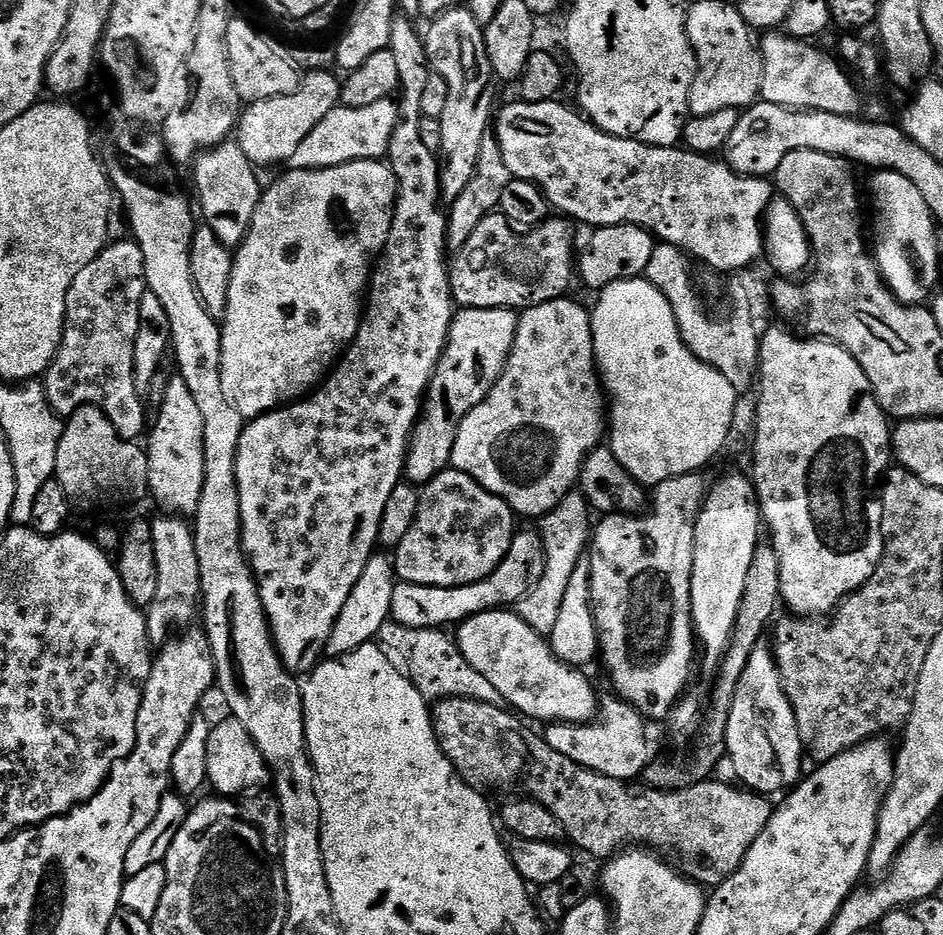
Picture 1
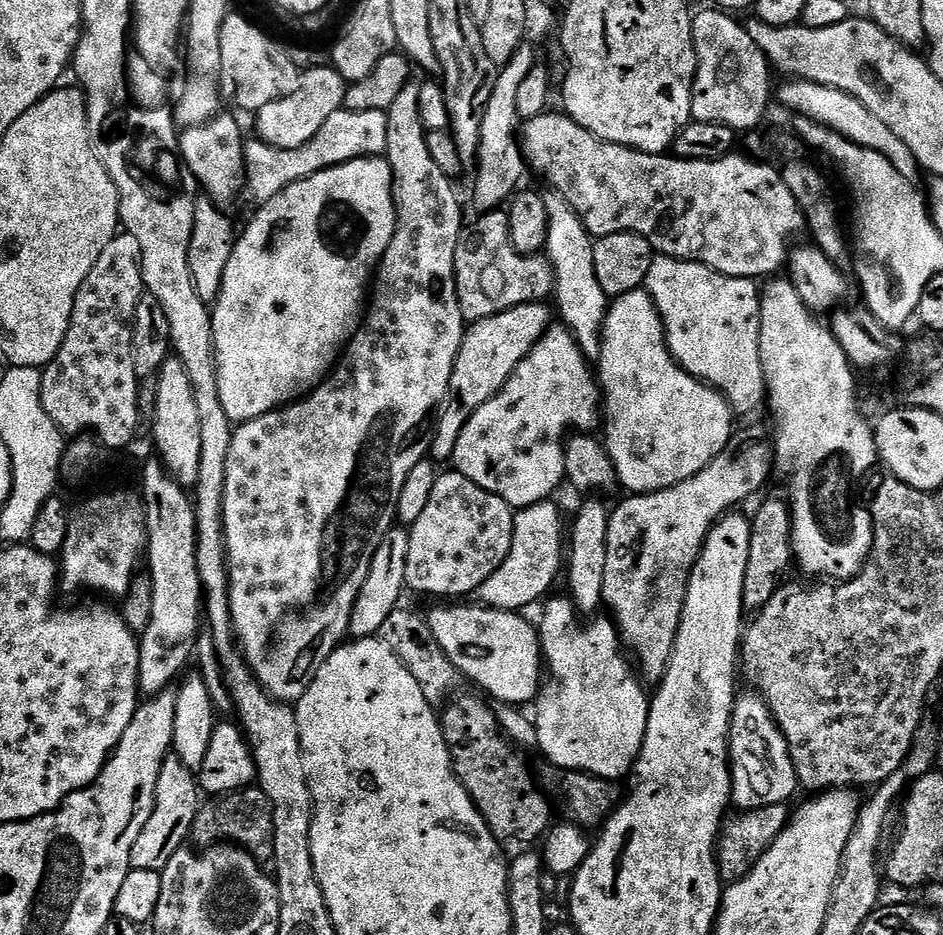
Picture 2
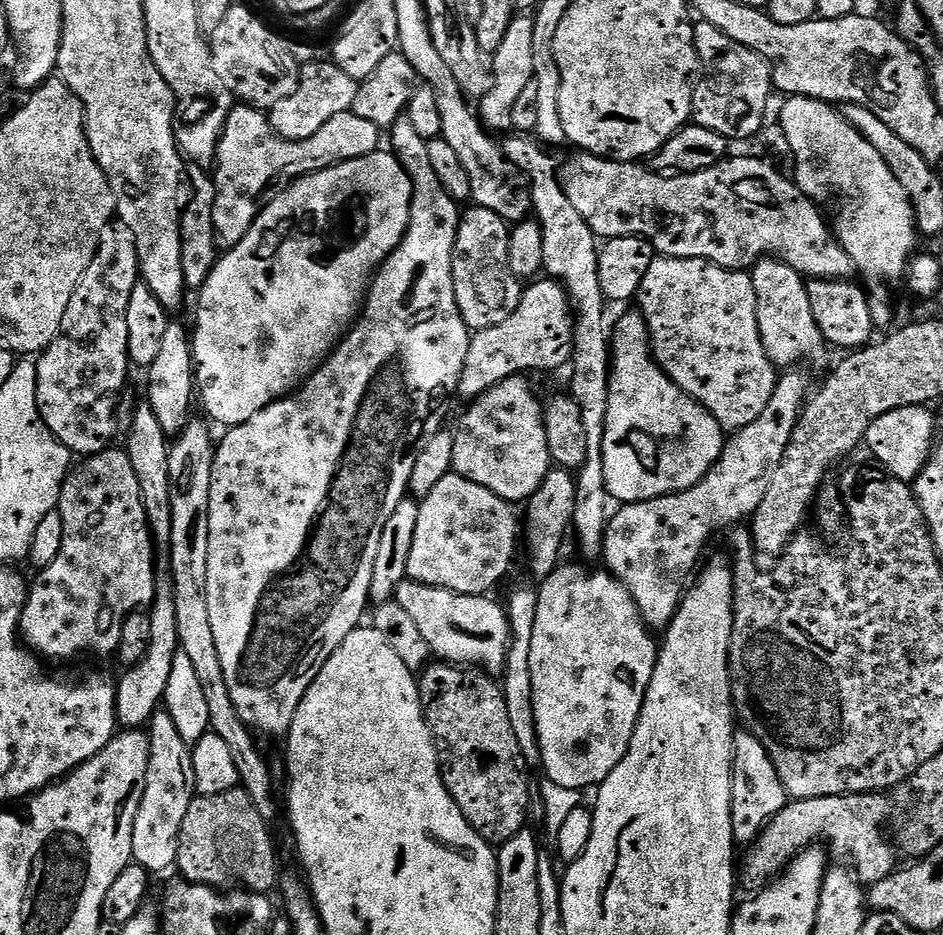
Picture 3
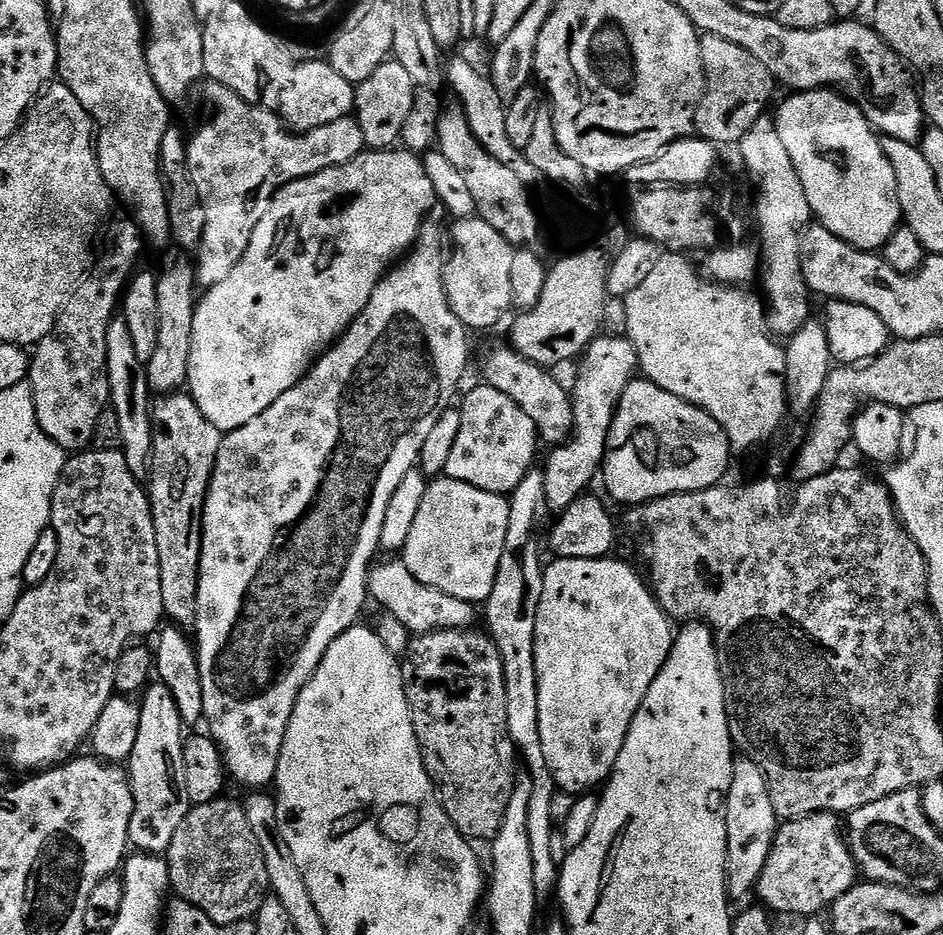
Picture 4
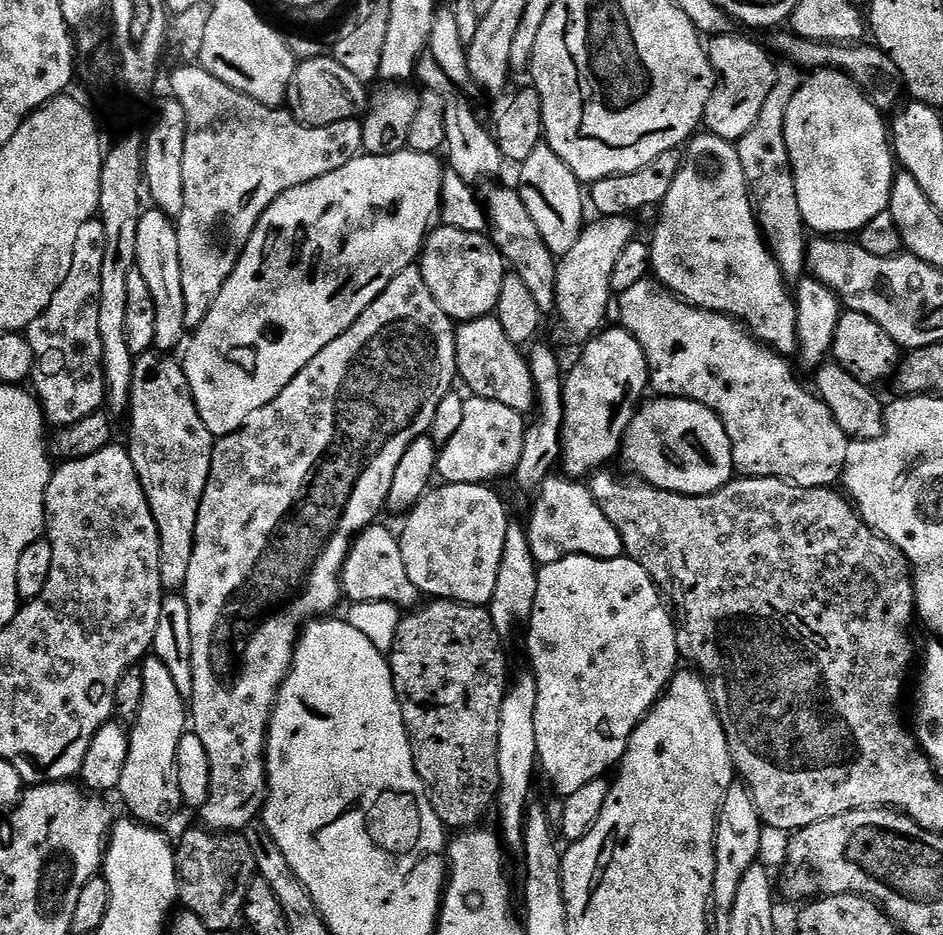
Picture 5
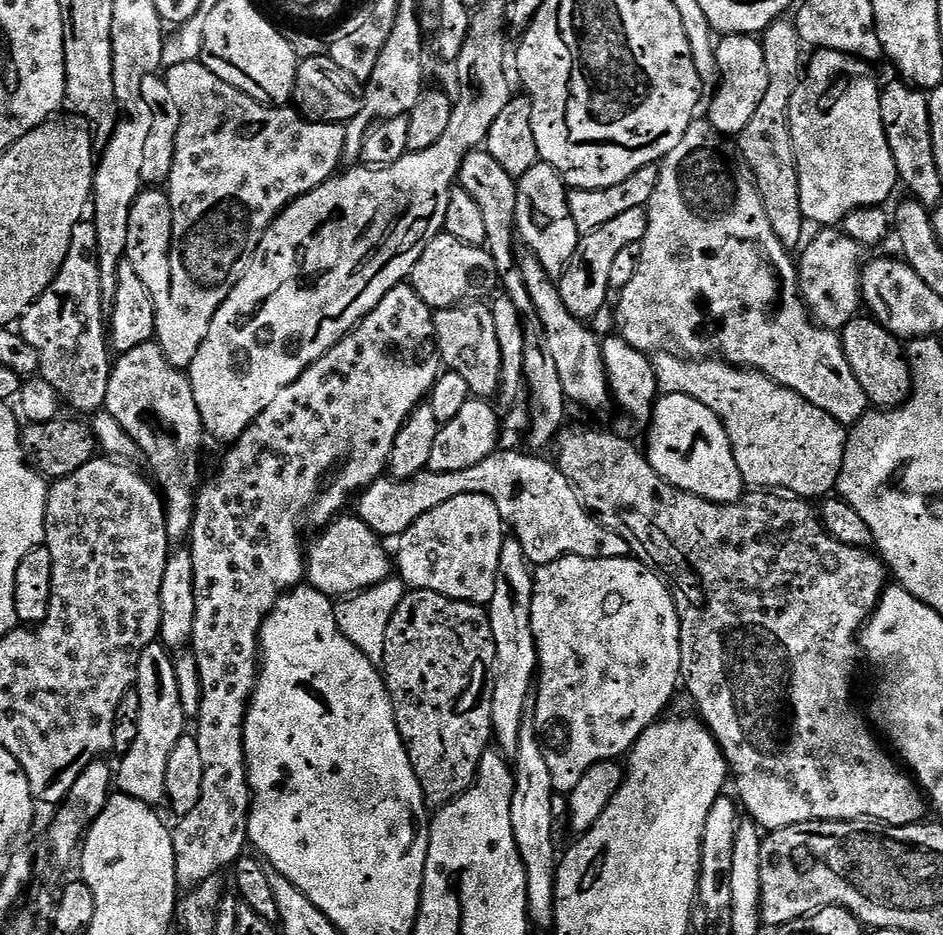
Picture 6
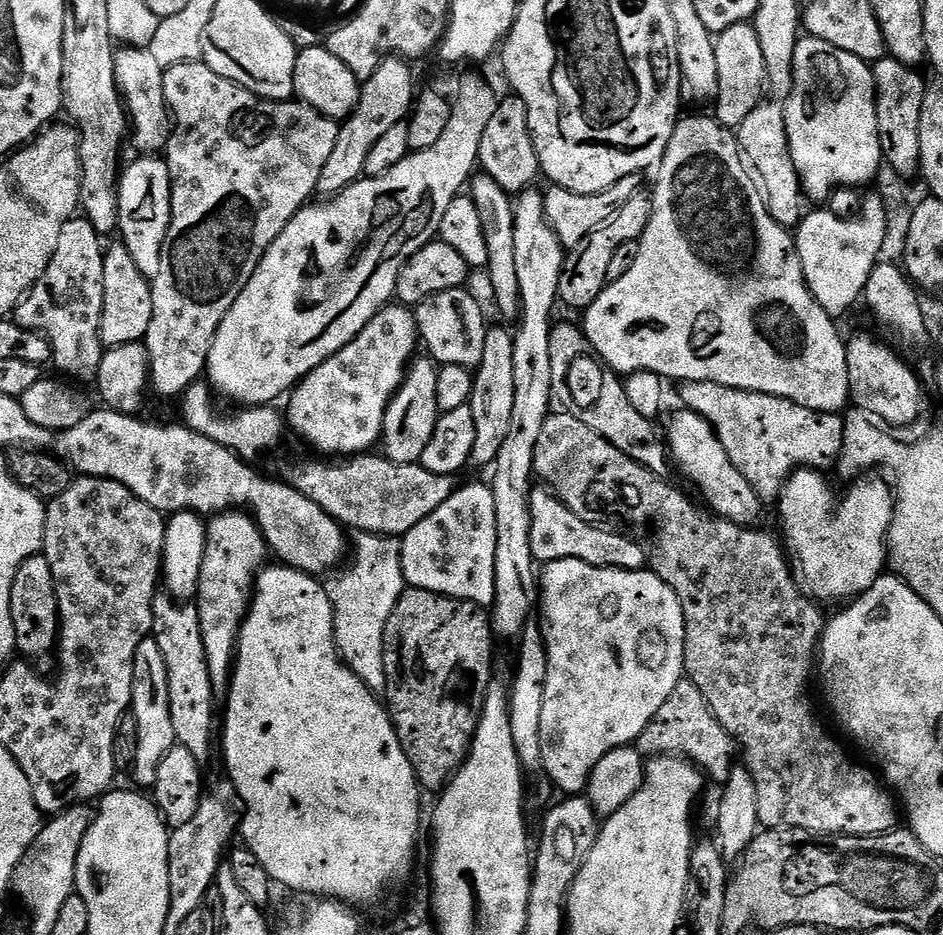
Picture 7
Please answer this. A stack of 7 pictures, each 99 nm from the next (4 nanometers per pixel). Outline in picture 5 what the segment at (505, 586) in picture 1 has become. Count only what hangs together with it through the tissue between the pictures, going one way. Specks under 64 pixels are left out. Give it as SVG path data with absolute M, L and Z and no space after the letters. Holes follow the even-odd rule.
M623 326L605 327L583 345L576 365L567 369L564 377L564 425L562 426L562 452L559 467L569 480L577 482L591 477L605 467L607 460L617 459L624 444L624 435L634 418L640 395L650 388L646 354L638 342Z

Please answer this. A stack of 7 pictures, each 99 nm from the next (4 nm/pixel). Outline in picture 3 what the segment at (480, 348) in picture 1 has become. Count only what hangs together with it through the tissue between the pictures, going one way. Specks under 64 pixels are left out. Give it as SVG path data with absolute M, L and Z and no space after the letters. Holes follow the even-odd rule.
M540 278L529 283L521 291L518 306L506 322L471 333L466 366L462 366L459 399L464 399L464 402L477 400L482 393L489 392L494 385L512 376L548 372L563 364L565 367L572 358L573 323L574 309L563 284L551 278Z

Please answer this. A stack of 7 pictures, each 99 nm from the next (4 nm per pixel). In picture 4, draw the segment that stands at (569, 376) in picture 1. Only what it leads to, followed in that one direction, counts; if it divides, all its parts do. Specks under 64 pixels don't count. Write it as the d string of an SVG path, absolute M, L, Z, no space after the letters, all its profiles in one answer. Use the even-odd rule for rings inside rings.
M477 384L477 388L463 393L464 401L463 396L459 401L462 427L458 429L458 439L454 442L454 450L450 450L443 475L449 480L478 486L478 490L510 494L518 482L533 471L538 433L526 410L522 410L514 398L506 398L502 390L494 390L489 384Z

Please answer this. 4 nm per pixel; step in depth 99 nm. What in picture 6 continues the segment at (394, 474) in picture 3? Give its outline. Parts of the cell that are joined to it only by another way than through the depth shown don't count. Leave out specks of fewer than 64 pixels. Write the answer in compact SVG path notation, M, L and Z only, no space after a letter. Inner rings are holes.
M405 282L394 286L382 302L370 313L365 320L361 320L348 335L328 351L318 362L314 362L297 380L258 418L244 431L237 440L231 441L228 453L224 456L224 461L220 464L220 469L216 472L216 477L212 481L205 483L201 487L196 498L196 513L192 523L192 535L190 537L190 551L194 562L194 634L190 645L191 655L195 656L198 662L198 674L202 682L202 706L200 713L194 718L194 735L198 742L198 751L202 757L202 798L198 798L198 806L190 810L190 814L179 817L172 828L172 845L174 846L174 862L176 863L176 887L181 893L187 894L195 892L200 883L209 880L211 876L223 873L223 868L231 869L241 856L245 855L249 847L248 839L248 813L252 810L252 787L248 785L248 767L246 766L246 754L244 753L244 719L248 714L248 706L252 703L252 694L256 690L256 681L260 674L262 663L262 653L260 651L260 631L264 625L264 620L271 614L276 606L276 601L286 592L292 591L305 579L306 576L306 548L300 545L300 528L316 528L323 530L337 519L345 511L348 499L369 488L373 482L381 479L389 467L394 442L408 419L412 417L412 412L431 397L432 388L436 385L442 371L442 361L440 350L436 345L436 330L432 317L433 309L418 298L418 294L412 289L411 283Z

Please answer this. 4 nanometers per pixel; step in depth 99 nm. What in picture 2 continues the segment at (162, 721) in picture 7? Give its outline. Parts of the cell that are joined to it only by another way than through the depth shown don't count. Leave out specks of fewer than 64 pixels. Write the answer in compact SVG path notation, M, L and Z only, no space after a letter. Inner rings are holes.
M174 754L162 762L162 770L158 774L158 786L154 798L154 810L150 814L150 822L142 826L142 834L138 834L138 842L134 842L134 850L130 850L130 862L138 870L154 870L160 872L168 865L170 858L189 839L192 823L200 811L202 793L198 787L197 777Z

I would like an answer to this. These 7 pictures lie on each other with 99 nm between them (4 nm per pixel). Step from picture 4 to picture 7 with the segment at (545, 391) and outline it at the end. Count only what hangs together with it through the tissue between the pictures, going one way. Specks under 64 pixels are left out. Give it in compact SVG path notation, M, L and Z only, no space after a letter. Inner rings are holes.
M467 287L446 290L428 296L415 305L416 328L420 331L420 339L423 347L428 347L427 355L437 365L462 366L469 370L480 367L490 324L484 321L483 306L468 291Z

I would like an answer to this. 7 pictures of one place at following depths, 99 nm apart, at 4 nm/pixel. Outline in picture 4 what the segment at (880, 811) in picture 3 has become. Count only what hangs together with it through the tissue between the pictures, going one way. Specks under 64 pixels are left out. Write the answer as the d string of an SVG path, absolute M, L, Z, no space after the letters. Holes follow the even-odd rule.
M815 812L783 821L777 827L754 896L769 913L789 912L792 916L816 918L857 882L856 859L848 849L841 817L835 812Z

